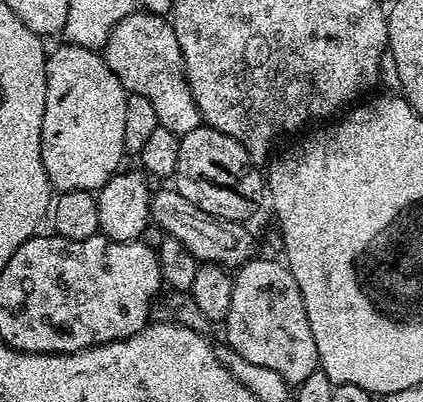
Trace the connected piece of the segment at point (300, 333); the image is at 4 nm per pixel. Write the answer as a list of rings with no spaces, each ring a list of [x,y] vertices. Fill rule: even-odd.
[[[281,259],[248,260],[232,279],[232,306],[228,306],[224,321],[225,343],[248,362],[276,370],[290,386],[319,371],[316,338],[312,338],[312,326],[308,326],[304,298],[285,263]]]

